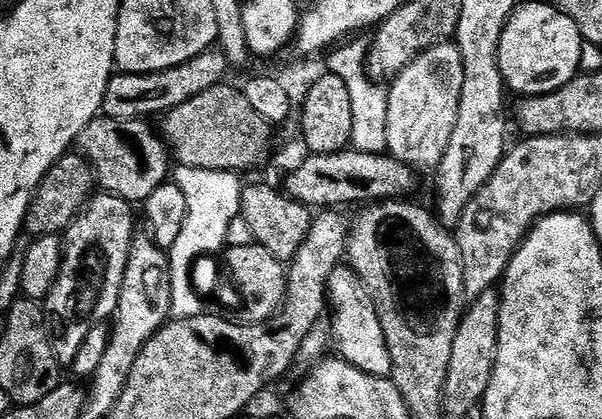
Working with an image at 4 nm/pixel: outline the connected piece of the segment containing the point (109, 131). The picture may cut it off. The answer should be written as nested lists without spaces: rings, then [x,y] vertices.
[[[92,119],[81,131],[80,150],[93,164],[95,179],[110,195],[118,195],[137,205],[149,200],[171,175],[171,151],[166,140],[156,135],[143,119]]]

